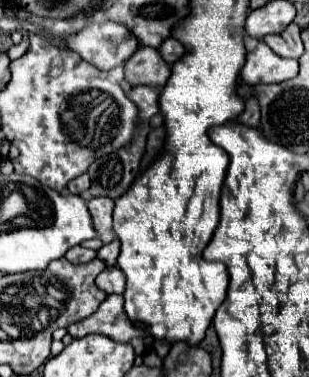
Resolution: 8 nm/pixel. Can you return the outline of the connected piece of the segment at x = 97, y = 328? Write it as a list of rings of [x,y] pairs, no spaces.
[[[111,294],[105,299],[105,302],[95,310],[85,320],[75,322],[73,326],[67,328],[67,332],[73,338],[83,338],[87,334],[105,334],[117,342],[129,342],[137,354],[143,354],[151,348],[153,338],[151,334],[145,332],[145,328],[139,324],[135,326],[125,310],[123,310],[123,295]]]

